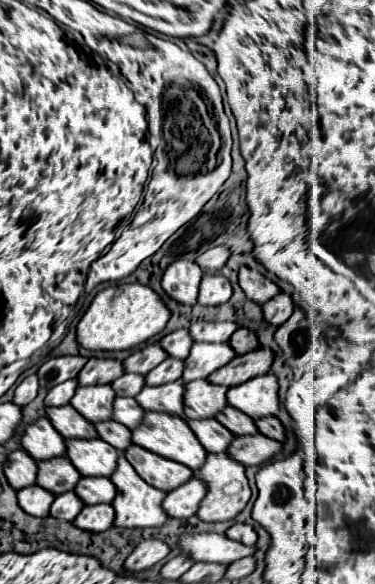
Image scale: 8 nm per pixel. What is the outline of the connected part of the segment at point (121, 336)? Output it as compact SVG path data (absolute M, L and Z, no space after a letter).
M130 283L120 287L120 295L114 287L106 287L100 291L86 313L82 315L78 327L76 327L76 343L90 351L124 351L132 349L150 337L158 335L170 319L168 307L162 303L162 299L146 285Z

